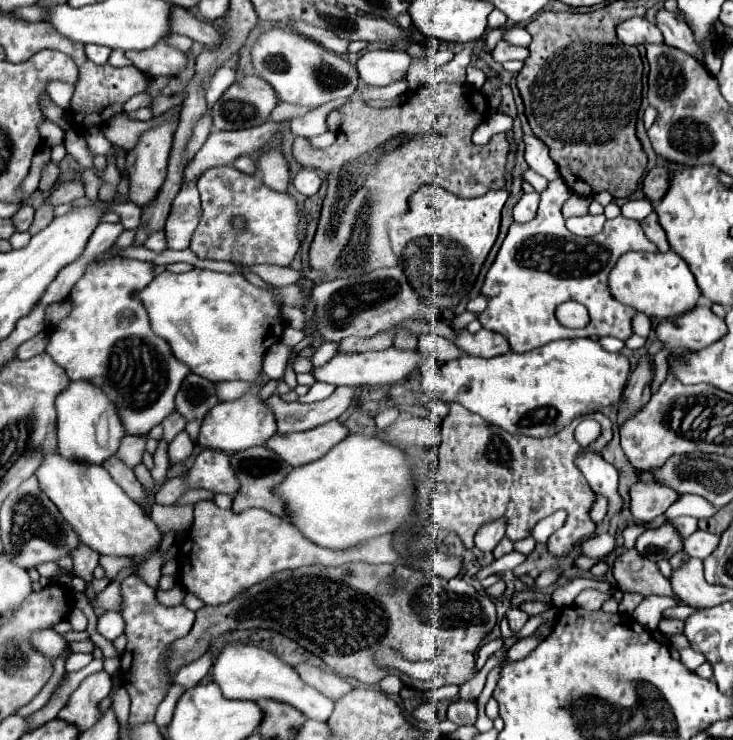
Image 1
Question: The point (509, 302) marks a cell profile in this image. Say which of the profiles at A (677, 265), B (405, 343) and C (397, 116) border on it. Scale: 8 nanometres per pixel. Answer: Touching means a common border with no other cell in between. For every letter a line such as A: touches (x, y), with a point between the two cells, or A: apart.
A: touches (614, 267)
B: apart
C: apart

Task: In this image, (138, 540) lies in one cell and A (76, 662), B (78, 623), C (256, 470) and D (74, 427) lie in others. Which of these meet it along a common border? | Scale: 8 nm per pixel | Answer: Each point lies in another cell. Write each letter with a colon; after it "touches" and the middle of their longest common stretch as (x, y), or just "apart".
A: apart
B: apart
C: apart
D: touches (75, 460)

